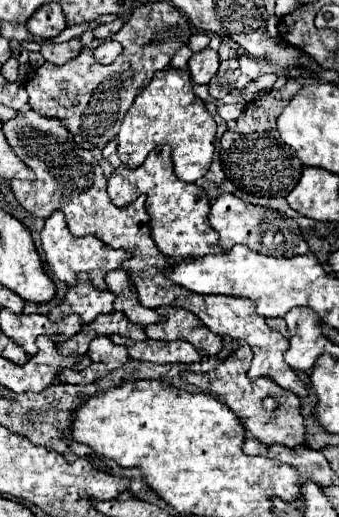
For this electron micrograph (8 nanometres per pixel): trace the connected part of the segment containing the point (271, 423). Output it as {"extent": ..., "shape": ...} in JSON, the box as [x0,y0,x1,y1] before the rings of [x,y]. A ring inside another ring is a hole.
{"extent":[185,344,305,446],"shape":[[[243,344],[237,352],[233,352],[223,364],[219,364],[219,368],[211,374],[195,374],[195,372],[185,372],[185,380],[191,382],[193,386],[197,386],[201,392],[209,392],[213,396],[217,396],[219,400],[225,400],[227,396],[231,396],[231,402],[225,402],[233,412],[237,412],[241,416],[241,420],[245,422],[245,428],[251,432],[253,438],[257,438],[261,444],[281,444],[281,446],[303,446],[305,444],[305,422],[301,416],[301,402],[297,396],[287,394],[285,390],[281,390],[273,380],[269,378],[257,378],[251,380],[247,378],[247,370],[251,366],[251,358],[253,358],[253,350]],[[267,396],[275,396],[277,400],[281,400],[281,408],[267,412],[263,408],[263,398]]]}

